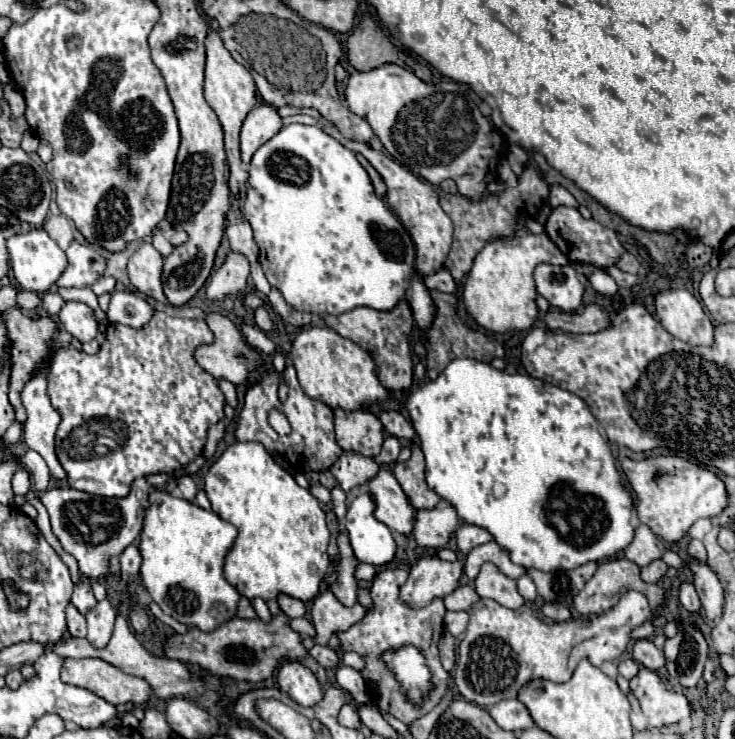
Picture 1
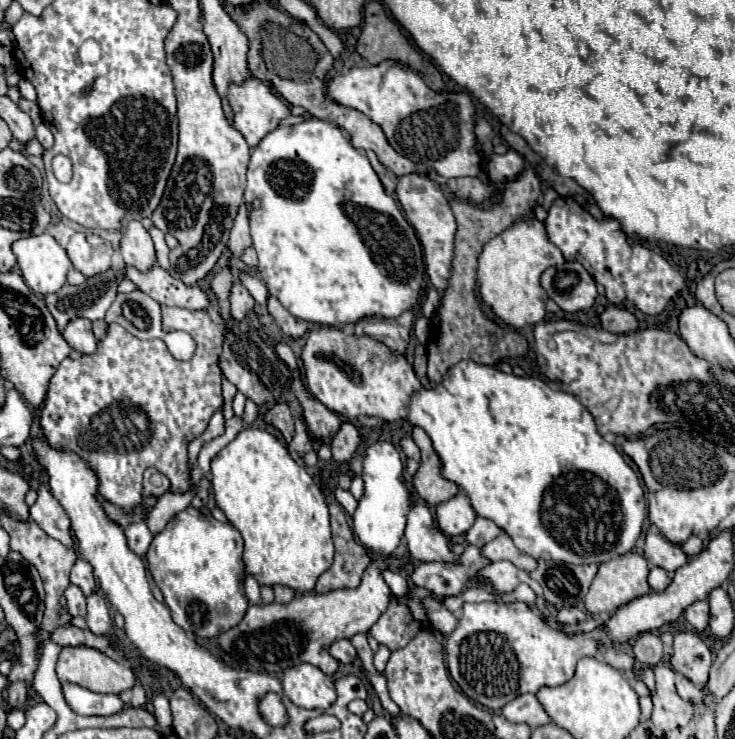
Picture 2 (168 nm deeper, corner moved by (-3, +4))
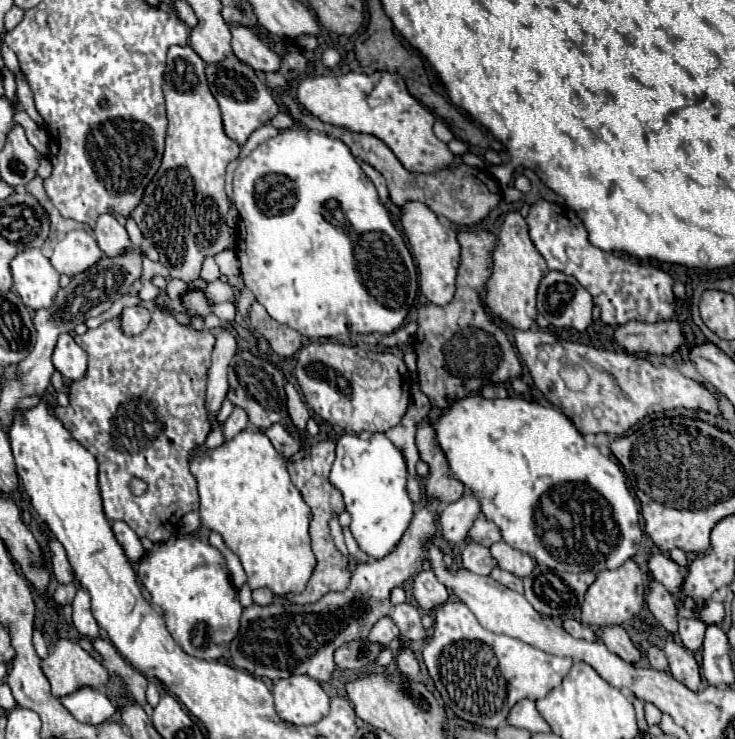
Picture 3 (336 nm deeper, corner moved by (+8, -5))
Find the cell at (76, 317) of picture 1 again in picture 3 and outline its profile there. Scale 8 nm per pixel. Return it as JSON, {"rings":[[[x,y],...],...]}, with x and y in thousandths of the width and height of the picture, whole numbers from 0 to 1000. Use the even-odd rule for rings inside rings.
{"rings":[[[86,451],[75,467],[72,478],[72,494],[83,502],[86,510],[105,516],[110,507],[116,507],[118,499],[118,478],[99,461],[94,451]]]}

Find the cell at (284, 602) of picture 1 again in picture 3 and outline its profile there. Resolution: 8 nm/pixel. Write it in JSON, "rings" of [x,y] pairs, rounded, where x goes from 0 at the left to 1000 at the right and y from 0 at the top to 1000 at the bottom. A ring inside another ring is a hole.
{"rings":[[[347,797],[344,800],[344,813],[350,816],[350,819],[355,819],[355,821],[363,821],[363,819],[369,819],[371,816],[371,802],[366,800],[366,797]]]}

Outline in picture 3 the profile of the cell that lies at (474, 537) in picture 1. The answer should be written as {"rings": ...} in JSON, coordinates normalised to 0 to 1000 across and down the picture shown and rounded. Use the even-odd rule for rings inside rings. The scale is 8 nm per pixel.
{"rings":[[[657,697],[646,702],[646,708],[644,708],[641,719],[638,719],[638,727],[641,727],[641,732],[646,732],[646,735],[652,735],[657,740],[668,740],[671,735],[682,732],[679,716],[671,708],[665,708]]]}

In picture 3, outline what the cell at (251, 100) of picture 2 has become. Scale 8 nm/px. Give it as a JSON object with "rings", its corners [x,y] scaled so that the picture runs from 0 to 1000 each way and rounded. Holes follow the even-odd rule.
{"rings":[[[312,74],[295,88],[282,88],[282,110],[290,131],[301,145],[306,183],[322,191],[328,199],[347,175],[366,166],[380,153],[380,142],[374,139],[369,123],[350,107],[347,96],[339,88],[328,85],[320,74]]]}

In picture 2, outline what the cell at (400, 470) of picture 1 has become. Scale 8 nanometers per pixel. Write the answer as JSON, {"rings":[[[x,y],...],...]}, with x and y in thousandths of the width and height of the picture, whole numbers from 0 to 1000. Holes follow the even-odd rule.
{"rings":[[[566,576],[561,585],[561,593],[574,612],[574,628],[571,628],[571,633],[561,650],[563,660],[585,685],[596,685],[596,682],[612,677],[615,671],[620,671],[626,658],[620,658],[620,652],[607,650],[601,644],[599,617],[593,614],[582,587]]]}

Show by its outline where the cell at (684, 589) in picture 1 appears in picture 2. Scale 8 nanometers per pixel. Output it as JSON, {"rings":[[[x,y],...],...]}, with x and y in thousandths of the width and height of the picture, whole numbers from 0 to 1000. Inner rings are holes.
{"rings":[[[961,812],[955,815],[944,815],[933,823],[931,828],[933,839],[939,842],[939,847],[947,853],[947,855],[955,855],[961,847],[963,847],[963,839],[966,839],[966,820]]]}

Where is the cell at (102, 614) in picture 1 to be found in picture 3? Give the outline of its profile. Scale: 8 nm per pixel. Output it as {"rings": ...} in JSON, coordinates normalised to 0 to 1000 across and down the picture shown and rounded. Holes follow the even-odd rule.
{"rings":[[[113,794],[105,800],[99,816],[99,846],[107,854],[110,862],[118,865],[132,865],[135,862],[135,846],[124,832],[124,811],[121,811],[121,800],[116,800]]]}

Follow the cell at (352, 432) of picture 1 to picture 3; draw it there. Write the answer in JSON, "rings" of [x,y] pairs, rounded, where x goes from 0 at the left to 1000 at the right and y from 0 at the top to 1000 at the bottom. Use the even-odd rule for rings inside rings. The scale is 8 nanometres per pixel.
{"rings":[[[453,697],[453,702],[448,705],[448,713],[450,713],[450,724],[453,724],[453,729],[456,729],[456,737],[459,737],[459,743],[461,743],[464,748],[475,751],[475,746],[472,746],[472,740],[469,740],[469,732],[467,732],[464,710],[461,710],[461,705],[459,705],[459,697]]]}

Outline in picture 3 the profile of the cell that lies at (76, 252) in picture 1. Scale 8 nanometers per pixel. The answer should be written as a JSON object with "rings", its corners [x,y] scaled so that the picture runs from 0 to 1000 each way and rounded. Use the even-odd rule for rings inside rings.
{"rings":[[[97,313],[78,329],[69,345],[69,356],[80,369],[102,375],[135,356],[137,348],[140,342],[124,315]]]}

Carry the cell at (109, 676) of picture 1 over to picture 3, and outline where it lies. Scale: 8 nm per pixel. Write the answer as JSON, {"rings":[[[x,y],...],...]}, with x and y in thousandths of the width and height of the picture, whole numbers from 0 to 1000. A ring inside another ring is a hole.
{"rings":[[[78,865],[72,870],[67,889],[56,894],[56,905],[75,943],[97,940],[113,930],[137,932],[148,924],[146,905],[107,870],[94,865]]]}

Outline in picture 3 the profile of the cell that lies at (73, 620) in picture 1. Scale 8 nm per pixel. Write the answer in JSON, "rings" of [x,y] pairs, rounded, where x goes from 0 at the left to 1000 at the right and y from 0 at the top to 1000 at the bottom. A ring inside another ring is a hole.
{"rings":[[[94,789],[94,792],[78,792],[78,797],[75,797],[75,802],[72,802],[72,813],[75,813],[80,821],[97,819],[102,802],[105,802],[105,794],[102,794],[99,789]]]}

